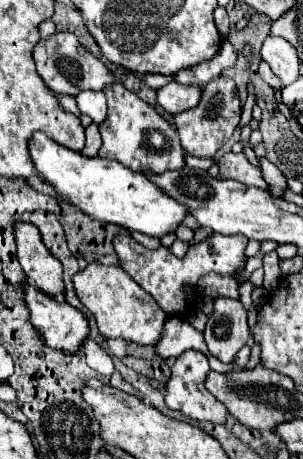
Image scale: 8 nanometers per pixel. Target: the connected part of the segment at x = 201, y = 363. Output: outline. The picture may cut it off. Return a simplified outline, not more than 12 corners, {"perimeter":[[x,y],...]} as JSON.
{"perimeter":[[183,351],[165,403],[193,421],[229,423],[229,411],[203,387],[205,353]]}

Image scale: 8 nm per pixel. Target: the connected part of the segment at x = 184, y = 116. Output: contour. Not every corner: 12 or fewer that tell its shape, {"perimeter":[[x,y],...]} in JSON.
{"perimeter":[[215,77],[173,115],[185,153],[213,157],[241,119],[235,81]]}

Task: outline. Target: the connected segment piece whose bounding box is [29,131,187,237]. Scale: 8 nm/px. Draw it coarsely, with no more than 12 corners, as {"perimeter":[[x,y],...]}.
{"perimeter":[[31,135],[37,173],[75,209],[151,237],[185,207],[143,173]]}

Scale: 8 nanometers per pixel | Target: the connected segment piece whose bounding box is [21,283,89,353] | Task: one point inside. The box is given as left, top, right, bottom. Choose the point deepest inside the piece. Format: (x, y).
(61, 326)

